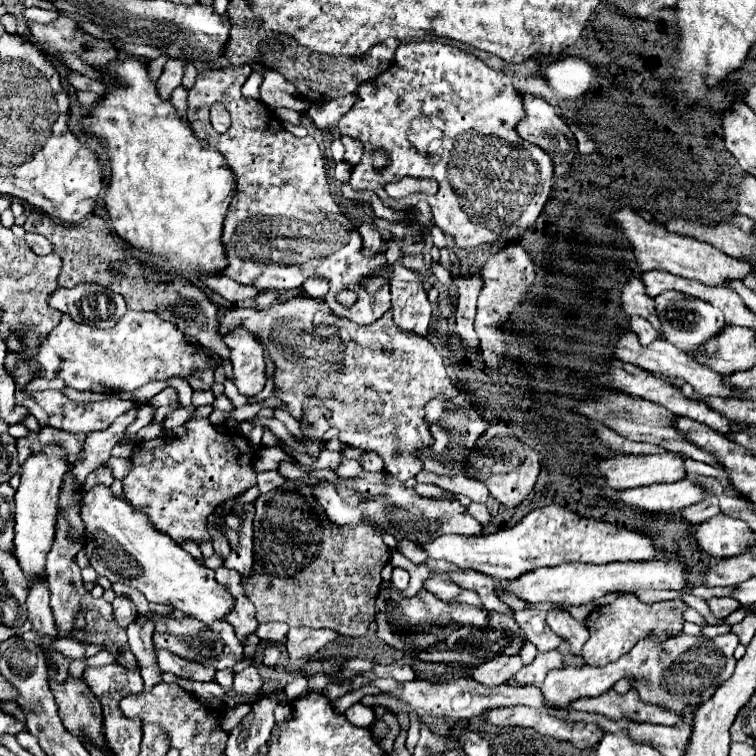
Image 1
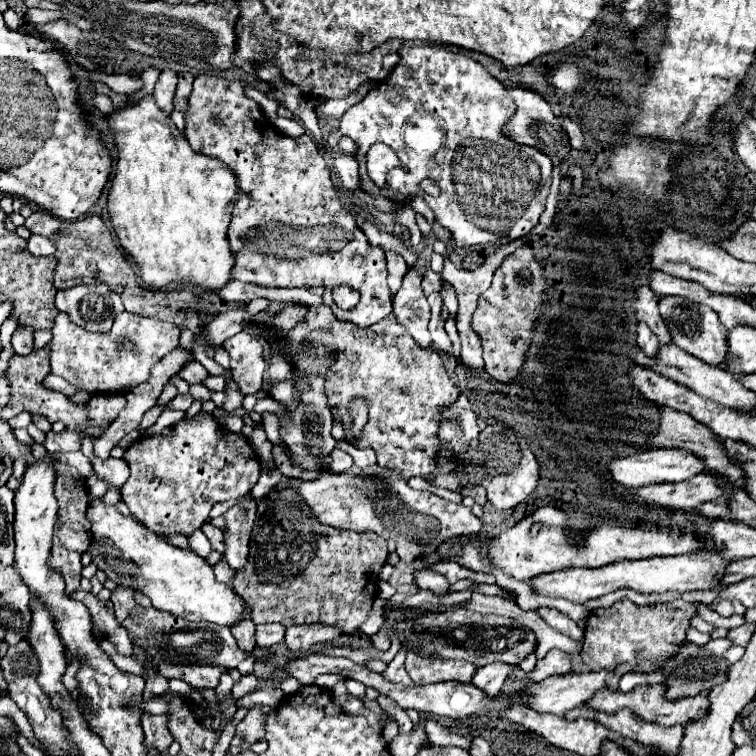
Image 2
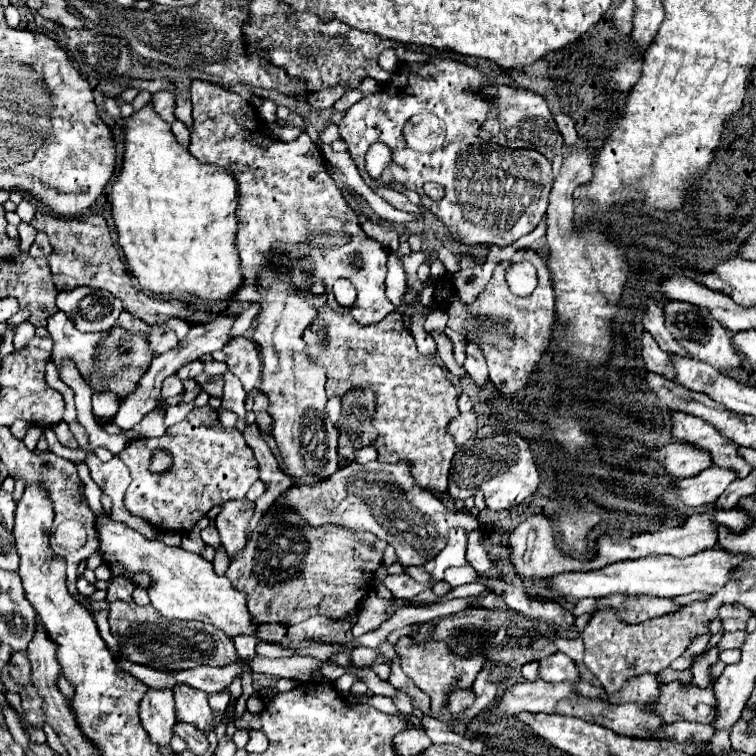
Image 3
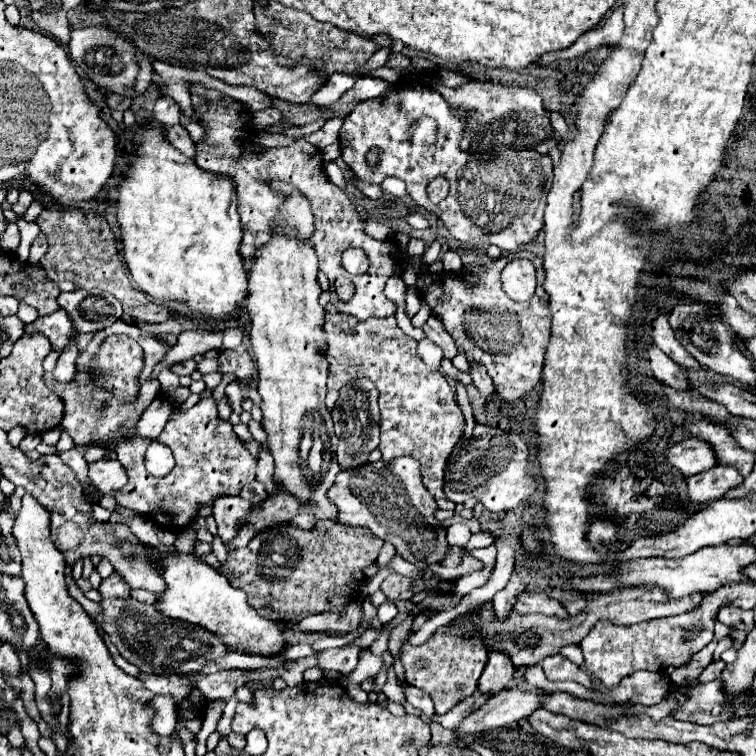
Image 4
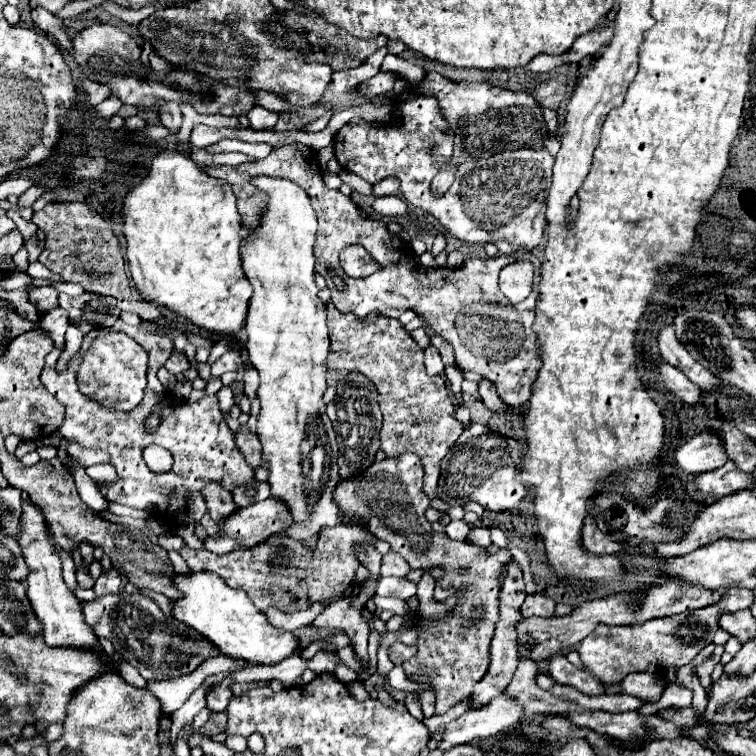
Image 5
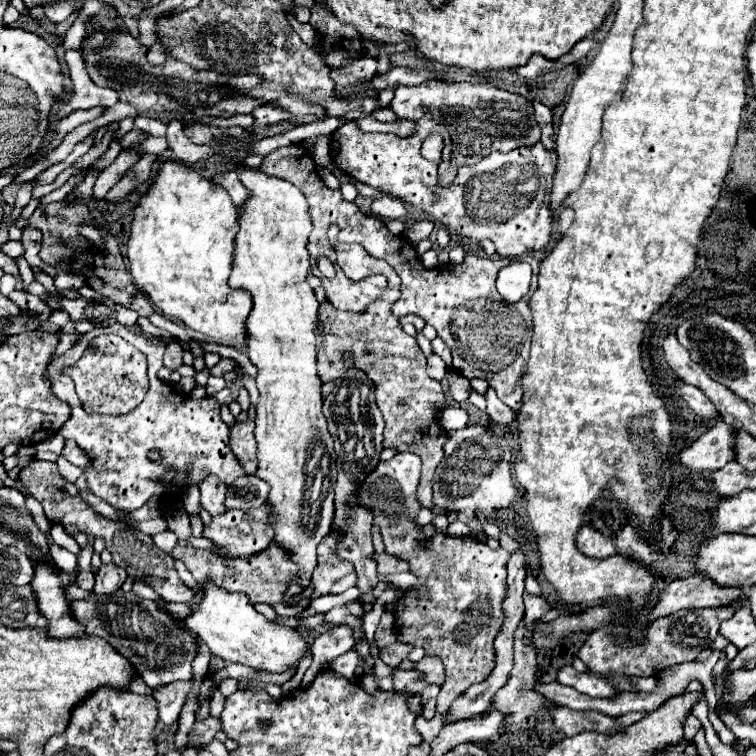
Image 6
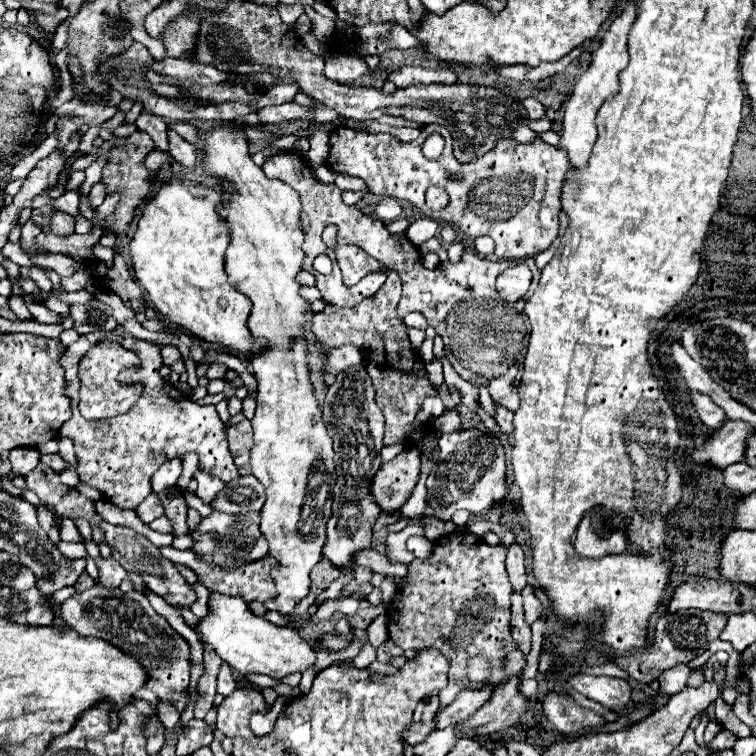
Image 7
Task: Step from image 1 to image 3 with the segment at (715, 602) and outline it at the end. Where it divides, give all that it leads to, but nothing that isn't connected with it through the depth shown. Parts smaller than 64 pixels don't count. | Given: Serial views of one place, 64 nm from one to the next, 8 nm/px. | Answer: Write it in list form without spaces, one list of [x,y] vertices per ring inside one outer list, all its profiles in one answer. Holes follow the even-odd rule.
[[[722,604],[720,606],[720,614],[718,614],[722,620],[726,618],[740,618],[740,620],[748,620],[752,616],[750,610],[746,608],[740,608],[740,604]]]

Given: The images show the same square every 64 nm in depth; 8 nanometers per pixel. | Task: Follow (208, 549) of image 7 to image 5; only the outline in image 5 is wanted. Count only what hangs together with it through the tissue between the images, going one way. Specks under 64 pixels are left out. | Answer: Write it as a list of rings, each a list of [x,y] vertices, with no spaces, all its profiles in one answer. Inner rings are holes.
[[[270,496],[268,500],[236,510],[220,526],[220,536],[240,538],[244,546],[254,546],[276,532],[284,532],[292,524],[292,514],[284,500]]]

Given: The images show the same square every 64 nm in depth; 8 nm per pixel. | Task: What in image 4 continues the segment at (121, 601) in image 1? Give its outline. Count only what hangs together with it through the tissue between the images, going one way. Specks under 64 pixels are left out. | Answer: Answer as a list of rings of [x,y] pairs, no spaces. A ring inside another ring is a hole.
[[[112,572],[106,580],[102,580],[100,592],[104,598],[130,598],[130,586],[118,572]]]

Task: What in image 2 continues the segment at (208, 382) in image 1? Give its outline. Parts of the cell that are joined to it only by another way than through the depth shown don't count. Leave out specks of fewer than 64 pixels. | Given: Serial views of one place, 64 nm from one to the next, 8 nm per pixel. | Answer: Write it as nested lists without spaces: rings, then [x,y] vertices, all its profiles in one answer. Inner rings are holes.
[[[190,362],[190,364],[194,364],[194,366],[190,366],[190,370],[186,372],[186,366],[180,370],[180,376],[188,382],[188,384],[202,384],[210,374],[208,374],[208,370],[200,364],[200,362]]]

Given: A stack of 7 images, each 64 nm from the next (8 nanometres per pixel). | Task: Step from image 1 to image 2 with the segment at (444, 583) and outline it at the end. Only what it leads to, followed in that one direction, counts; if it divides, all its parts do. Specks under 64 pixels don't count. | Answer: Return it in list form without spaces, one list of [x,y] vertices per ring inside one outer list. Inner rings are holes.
[[[420,570],[418,576],[416,576],[416,582],[418,582],[420,588],[430,590],[436,596],[444,596],[444,594],[450,592],[450,582],[434,570]]]

